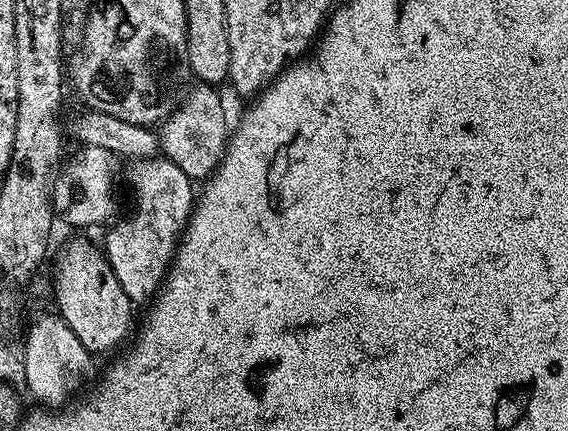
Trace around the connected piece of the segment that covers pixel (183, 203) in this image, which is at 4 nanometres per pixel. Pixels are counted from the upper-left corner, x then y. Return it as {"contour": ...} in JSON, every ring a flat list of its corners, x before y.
{"contour":[[166,157,137,159,128,167,127,179,135,190,135,215,112,222,101,247,113,273,117,273,117,281,121,281,121,289,125,289,132,304,139,305,146,304,163,286,167,268,191,218,197,191,191,188,193,180]]}

